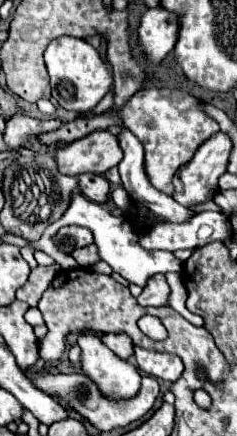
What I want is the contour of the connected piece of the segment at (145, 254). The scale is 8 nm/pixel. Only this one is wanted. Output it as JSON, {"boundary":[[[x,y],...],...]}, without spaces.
{"boundary":[[[81,193],[73,195],[73,203],[69,205],[69,211],[65,211],[65,215],[57,223],[51,224],[48,229],[51,230],[52,234],[55,234],[63,225],[81,225],[81,227],[91,229],[91,233],[95,237],[95,243],[99,247],[101,259],[105,263],[109,263],[115,273],[119,273],[121,277],[125,277],[127,281],[131,281],[131,283],[135,283],[139,287],[145,287],[149,277],[153,277],[157,273],[166,274],[168,272],[183,271],[183,263],[173,253],[167,253],[167,251],[145,251],[139,245],[139,235],[131,227],[131,223],[127,221],[127,217],[111,215],[103,205],[85,199]]]}

